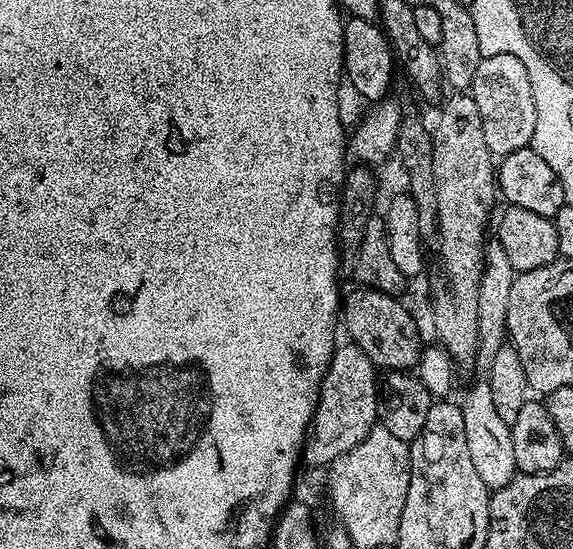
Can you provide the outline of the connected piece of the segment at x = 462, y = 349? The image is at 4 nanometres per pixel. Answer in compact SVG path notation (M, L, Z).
M457 91L452 95L446 96L440 102L441 110L437 113L437 126L432 126L431 134L434 149L434 173L435 173L435 194L438 200L438 229L436 240L441 241L441 269L445 272L445 278L441 281L441 286L433 293L433 329L437 332L440 348L447 350L452 355L454 362L458 366L472 362L477 351L477 340L479 339L479 283L483 275L483 267L485 266L485 247L487 244L487 236L485 237L485 228L489 225L489 212L493 209L493 193L498 192L497 182L495 180L495 158L491 150L487 147L487 139L483 139L483 119L479 115L479 107L475 103L475 99L468 92Z

